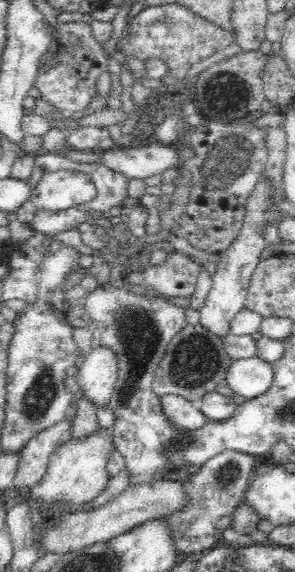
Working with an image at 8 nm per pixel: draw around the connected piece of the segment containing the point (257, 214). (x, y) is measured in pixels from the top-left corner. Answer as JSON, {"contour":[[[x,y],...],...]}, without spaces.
{"contour":[[[260,178],[246,203],[246,217],[242,223],[242,230],[238,233],[236,240],[225,251],[219,253],[219,261],[217,261],[219,271],[213,275],[213,286],[205,301],[205,306],[200,310],[201,326],[213,332],[215,336],[225,338],[230,334],[231,321],[239,314],[239,311],[245,308],[246,297],[251,287],[251,277],[260,263],[261,251],[267,244],[259,229],[265,219],[268,221],[277,219],[277,214],[273,210],[267,212],[267,209],[271,207],[269,197],[271,197],[271,186],[267,180]]]}

